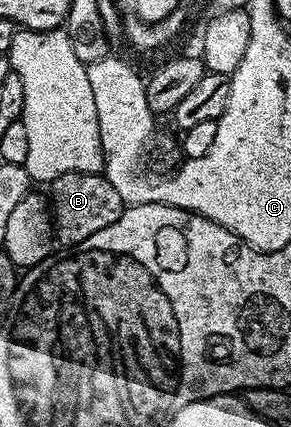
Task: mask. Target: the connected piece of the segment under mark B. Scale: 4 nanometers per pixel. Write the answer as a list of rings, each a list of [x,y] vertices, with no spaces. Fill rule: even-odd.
[[[82,171],[65,173],[49,185],[50,212],[54,222],[54,236],[61,246],[75,247],[99,229],[106,228],[123,213],[125,204],[115,187],[104,177],[104,174],[87,174]]]

